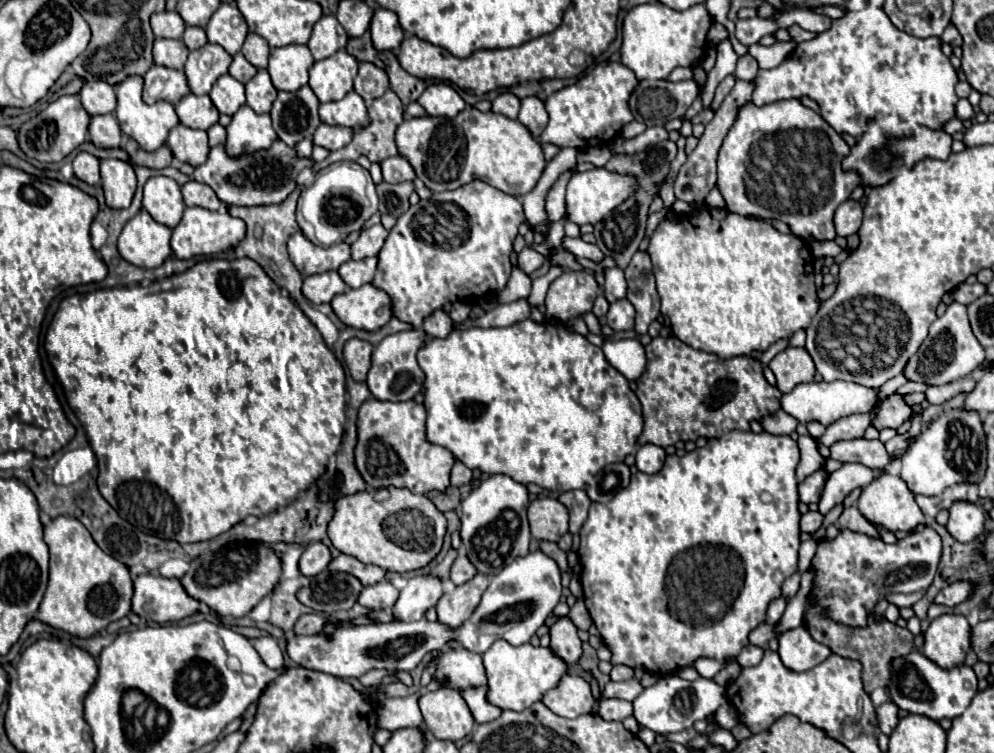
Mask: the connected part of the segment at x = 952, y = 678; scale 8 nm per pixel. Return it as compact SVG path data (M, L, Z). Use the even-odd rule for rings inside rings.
M912 650L908 656L892 660L892 678L888 682L888 694L890 700L906 712L922 714L932 720L956 718L964 712L964 708L970 704L976 692L978 692L978 678L974 670L966 664L944 670L932 660L928 660L920 650Z

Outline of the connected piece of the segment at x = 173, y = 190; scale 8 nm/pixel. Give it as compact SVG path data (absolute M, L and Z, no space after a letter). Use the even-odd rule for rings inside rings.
M152 176L144 184L144 208L156 222L174 228L186 208L176 180L168 176Z

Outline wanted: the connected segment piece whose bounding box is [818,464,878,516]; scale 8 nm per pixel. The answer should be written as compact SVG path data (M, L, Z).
M842 464L842 468L836 470L834 474L830 474L826 480L822 498L818 502L820 514L826 516L854 488L866 488L876 476L878 476L878 470L872 470L864 464Z

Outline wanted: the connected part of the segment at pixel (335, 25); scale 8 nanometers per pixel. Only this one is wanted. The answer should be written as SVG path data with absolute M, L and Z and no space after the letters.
M322 16L312 30L312 36L308 40L308 48L314 56L314 60L324 60L346 46L348 42L346 30L340 26L336 16Z

